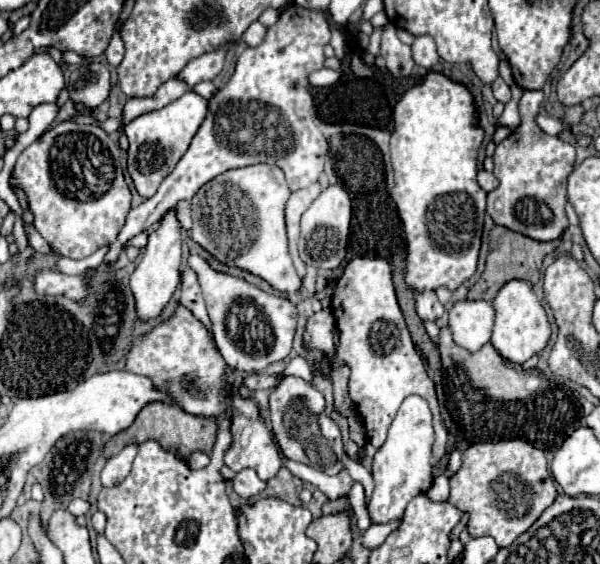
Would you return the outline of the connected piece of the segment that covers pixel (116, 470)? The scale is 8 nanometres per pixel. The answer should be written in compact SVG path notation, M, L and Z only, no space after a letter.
M129 444L125 446L117 456L109 458L103 472L101 472L101 482L103 486L117 486L119 482L123 482L131 470L131 462L137 454L137 444Z

